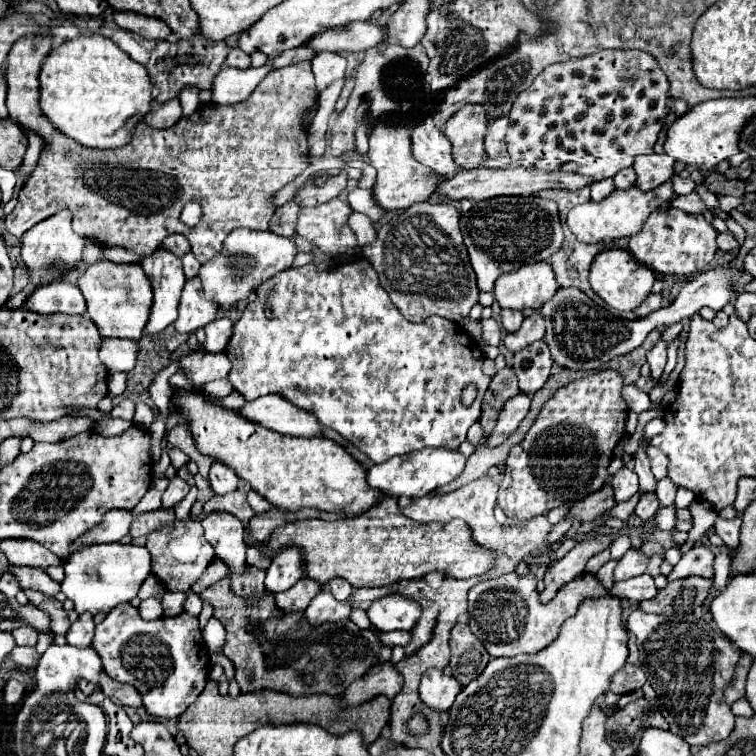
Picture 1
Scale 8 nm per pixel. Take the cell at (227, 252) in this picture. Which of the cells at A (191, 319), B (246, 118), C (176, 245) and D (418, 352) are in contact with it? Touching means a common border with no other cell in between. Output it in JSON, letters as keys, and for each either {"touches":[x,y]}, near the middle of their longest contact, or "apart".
{"A":{"touches":[204,293]},"B":{"touches":[228,235]},"C":"apart","D":{"touches":[272,277]}}

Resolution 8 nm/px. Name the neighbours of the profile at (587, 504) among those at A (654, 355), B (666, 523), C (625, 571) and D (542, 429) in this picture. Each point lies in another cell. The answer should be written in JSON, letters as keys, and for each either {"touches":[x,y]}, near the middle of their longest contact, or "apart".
{"A":"apart","B":"apart","C":"apart","D":{"touches":[590,493]}}

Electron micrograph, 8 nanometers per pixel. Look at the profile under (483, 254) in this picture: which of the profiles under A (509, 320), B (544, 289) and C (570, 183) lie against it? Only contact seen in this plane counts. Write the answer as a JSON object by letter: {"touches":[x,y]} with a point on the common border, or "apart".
{"A":"apart","B":{"touches":[516,270]},"C":{"touches":[506,195]}}

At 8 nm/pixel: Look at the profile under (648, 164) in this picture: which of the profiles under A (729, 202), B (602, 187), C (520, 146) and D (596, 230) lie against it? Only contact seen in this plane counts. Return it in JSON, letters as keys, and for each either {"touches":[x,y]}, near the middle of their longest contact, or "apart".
{"A":"apart","B":"apart","C":{"touches":[640,154]},"D":{"touches":[653,188]}}

